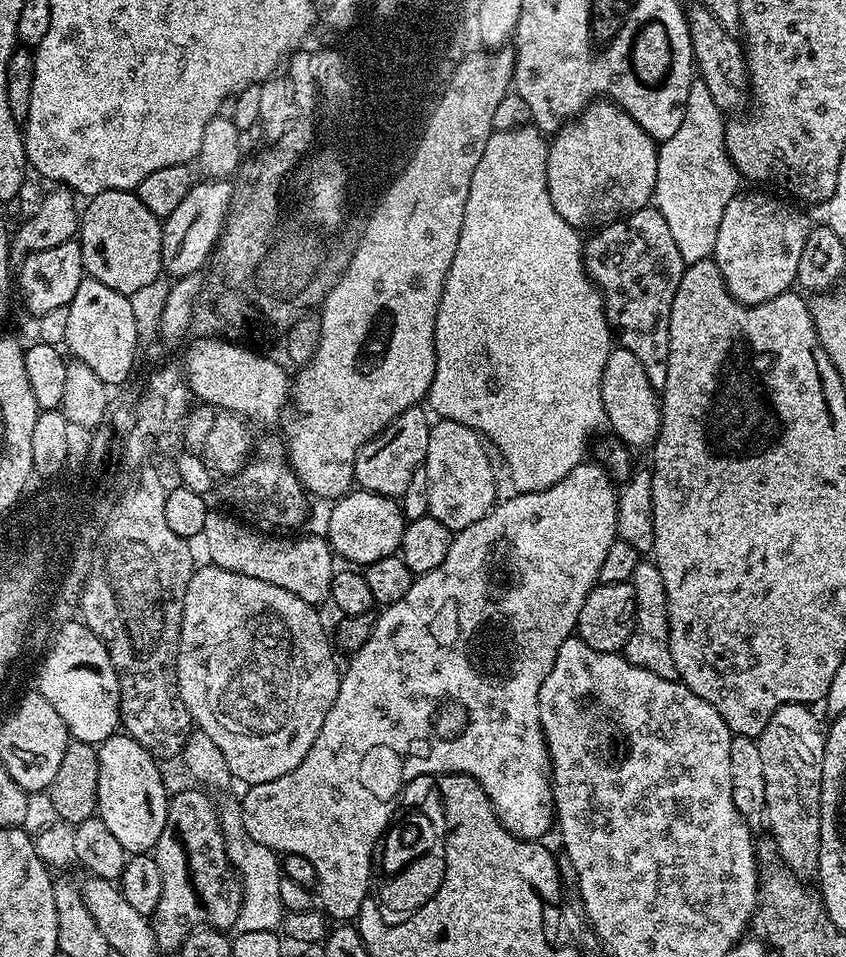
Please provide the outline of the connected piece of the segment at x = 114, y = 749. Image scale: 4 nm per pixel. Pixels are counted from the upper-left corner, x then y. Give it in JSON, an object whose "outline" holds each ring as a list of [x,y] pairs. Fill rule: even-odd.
{"outline":[[[117,734],[106,738],[96,749],[98,754],[98,802],[96,810],[102,822],[118,838],[118,843],[129,854],[148,854],[153,851],[162,838],[162,826],[166,826],[168,817],[168,801],[170,791],[164,785],[164,776],[160,773],[161,766],[154,757],[145,750],[134,738],[127,734]]]}

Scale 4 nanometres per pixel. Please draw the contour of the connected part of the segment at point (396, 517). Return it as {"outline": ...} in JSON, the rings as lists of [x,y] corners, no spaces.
{"outline":[[[353,490],[333,504],[336,505],[328,516],[326,539],[337,557],[345,556],[352,566],[367,566],[378,562],[378,558],[397,555],[406,521],[393,497]]]}

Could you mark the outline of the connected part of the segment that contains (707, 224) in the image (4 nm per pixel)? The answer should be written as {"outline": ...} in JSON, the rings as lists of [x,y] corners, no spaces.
{"outline":[[[696,78],[689,86],[678,131],[657,149],[658,178],[653,201],[663,214],[685,265],[713,255],[724,209],[740,188],[739,172],[725,149],[725,127],[724,113],[714,102],[704,80]]]}

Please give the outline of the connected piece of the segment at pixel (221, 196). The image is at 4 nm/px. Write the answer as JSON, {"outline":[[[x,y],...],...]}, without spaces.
{"outline":[[[204,178],[193,183],[190,194],[182,198],[181,204],[174,209],[174,214],[163,217],[160,233],[162,234],[162,254],[160,267],[172,278],[184,277],[195,272],[203,273],[211,258],[212,251],[219,242],[220,232],[229,209],[233,207],[234,189],[231,179],[214,180]]]}

